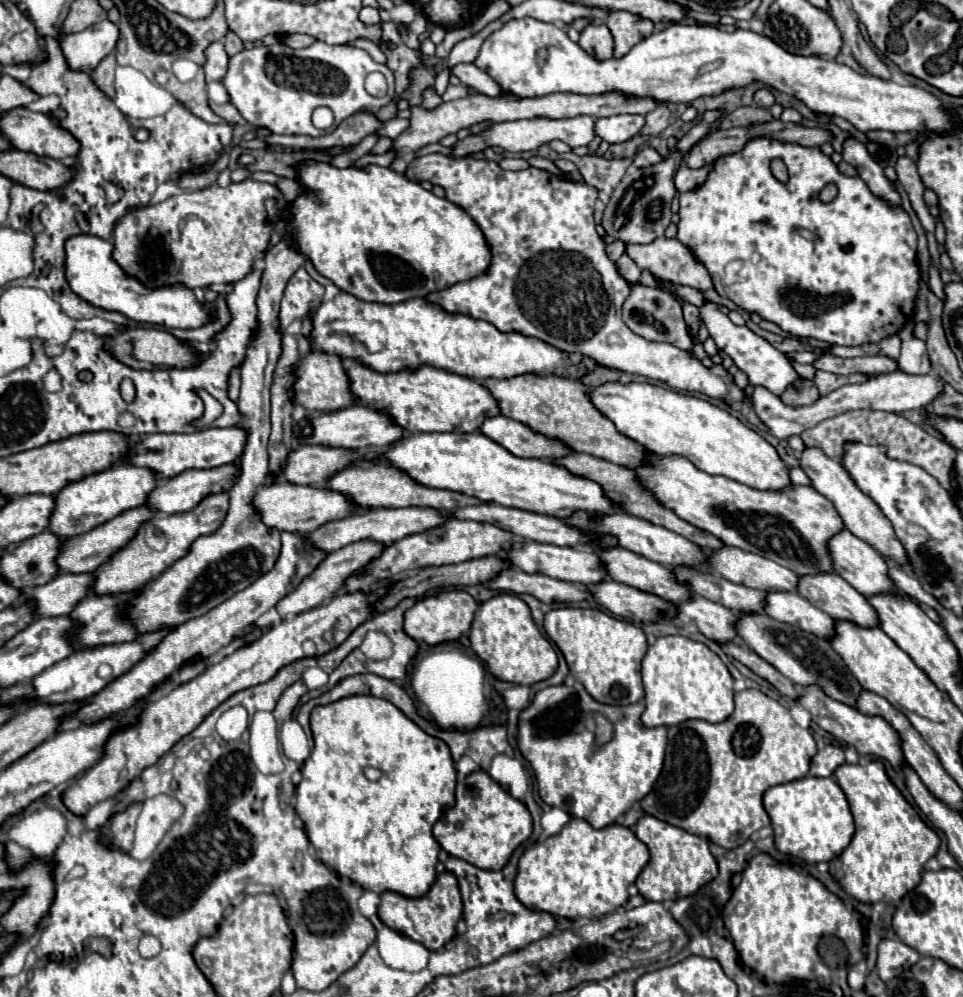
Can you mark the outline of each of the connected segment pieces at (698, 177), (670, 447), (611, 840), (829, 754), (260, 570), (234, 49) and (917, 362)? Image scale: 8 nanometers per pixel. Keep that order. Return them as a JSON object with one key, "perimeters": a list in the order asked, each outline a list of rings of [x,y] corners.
{"perimeters":[[[[683,165],[683,167],[677,171],[677,175],[675,175],[675,189],[677,189],[679,193],[685,193],[685,191],[691,191],[691,189],[703,185],[711,169],[713,169],[713,165],[705,165],[705,167],[701,167],[701,169],[697,169],[697,171],[695,171],[695,169],[689,169],[687,165]]],[[[605,383],[605,385],[591,389],[591,401],[597,405],[597,409],[601,409],[601,413],[605,413],[605,417],[609,417],[615,423],[615,427],[623,435],[639,441],[643,447],[647,447],[649,451],[653,451],[657,455],[685,457],[685,459],[693,461],[693,465],[697,465],[697,469],[701,469],[705,473],[723,475],[723,477],[741,481],[743,485],[749,485],[749,487],[761,489],[761,491],[781,491],[791,485],[789,467],[783,463],[783,459],[779,457],[775,447],[771,443],[767,443],[759,433],[755,433],[753,429],[743,425],[739,419],[735,419],[731,413],[727,413],[725,409],[721,409],[705,399],[677,393],[671,389],[663,389],[657,385],[649,385],[649,383],[629,383],[629,385]]],[[[571,817],[571,821],[561,829],[561,833],[551,835],[535,843],[533,847],[525,849],[517,865],[515,897],[531,911],[545,911],[567,919],[601,917],[627,903],[629,899],[627,889],[637,879],[647,861],[649,861],[647,845],[639,841],[629,827],[613,823],[603,829],[593,829],[585,819]]],[[[827,745],[825,749],[817,751],[817,755],[811,759],[811,769],[809,775],[815,777],[831,777],[833,771],[845,763],[845,755],[839,747]]],[[[285,235],[265,255],[265,271],[261,279],[259,297],[257,297],[259,331],[255,333],[247,349],[245,363],[241,367],[239,409],[241,409],[241,415],[247,417],[245,423],[239,423],[239,427],[247,431],[247,445],[241,459],[241,465],[243,465],[241,481],[237,481],[237,485],[229,491],[231,505],[223,525],[215,533],[199,537],[183,559],[173,563],[173,567],[169,567],[155,581],[145,585],[141,593],[131,601],[131,605],[127,605],[127,613],[135,623],[135,627],[139,629],[139,633],[157,631],[161,627],[177,627],[189,619],[205,615],[209,609],[233,597],[233,593],[249,587],[257,577],[271,571],[279,557],[279,551],[281,551],[279,531],[267,527],[261,521],[261,515],[253,507],[253,497],[259,489],[271,485],[269,469],[267,469],[267,441],[271,431],[269,389],[271,389],[277,359],[281,355],[281,333],[277,333],[279,301],[283,297],[283,289],[289,277],[303,263],[305,263],[305,255],[297,249],[291,235]]],[[[229,31],[229,35],[225,37],[225,51],[227,51],[227,55],[235,55],[235,53],[239,53],[239,51],[243,51],[245,47],[243,47],[243,41],[235,35],[235,33],[231,33]]],[[[909,323],[899,333],[899,339],[901,339],[901,355],[897,359],[899,371],[903,371],[907,375],[931,373],[931,363],[929,363],[929,357],[927,357],[927,347],[925,347],[923,341],[919,341],[919,339],[915,339],[911,335],[911,329],[913,329],[913,323]]]]}

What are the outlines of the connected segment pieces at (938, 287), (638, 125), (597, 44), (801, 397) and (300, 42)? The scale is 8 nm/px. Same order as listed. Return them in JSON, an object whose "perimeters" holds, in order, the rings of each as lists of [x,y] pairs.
{"perimeters":[[[[933,263],[929,267],[929,286],[932,292],[939,297],[943,302],[945,301],[944,294],[944,283],[940,277],[939,270],[934,266]]],[[[615,115],[597,119],[595,133],[607,143],[625,143],[633,139],[645,125],[643,115]]],[[[589,25],[579,39],[579,45],[585,53],[595,57],[597,61],[605,61],[613,57],[613,35],[607,25]]],[[[799,379],[795,381],[783,395],[781,401],[785,401],[785,405],[789,407],[803,407],[803,405],[811,405],[819,399],[819,389],[815,387],[813,381],[809,379]]],[[[285,35],[283,43],[289,45],[289,47],[293,47],[293,49],[301,49],[301,47],[313,45],[315,37],[309,37],[309,35]]]]}

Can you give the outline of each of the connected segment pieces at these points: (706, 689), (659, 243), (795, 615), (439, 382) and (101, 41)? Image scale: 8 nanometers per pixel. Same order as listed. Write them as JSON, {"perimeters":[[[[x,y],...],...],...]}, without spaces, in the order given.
{"perimeters":[[[[659,637],[643,657],[645,711],[641,721],[645,727],[677,725],[687,719],[703,719],[721,723],[733,713],[733,677],[725,663],[703,643],[687,637]]],[[[659,237],[649,245],[627,245],[627,255],[641,269],[649,269],[661,279],[689,285],[699,291],[707,291],[713,287],[711,275],[705,265],[697,261],[691,249],[679,239]]],[[[767,593],[765,613],[775,621],[795,625],[801,631],[813,633],[825,641],[831,641],[835,635],[833,619],[803,599],[799,593]]],[[[359,361],[345,363],[345,369],[351,379],[353,395],[361,403],[387,411],[407,433],[473,433],[481,429],[485,419],[501,415],[497,399],[485,385],[445,369],[419,367],[417,371],[383,375]]],[[[105,19],[81,33],[63,35],[59,39],[71,69],[93,71],[99,65],[99,61],[115,49],[115,43],[119,39],[119,27]]]]}

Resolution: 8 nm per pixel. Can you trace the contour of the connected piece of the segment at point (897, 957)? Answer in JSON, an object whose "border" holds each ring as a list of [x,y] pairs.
{"border":[[[883,939],[879,943],[875,971],[883,981],[889,981],[889,979],[901,975],[901,971],[915,965],[917,961],[919,961],[919,953],[913,947],[905,945],[899,939]]]}

